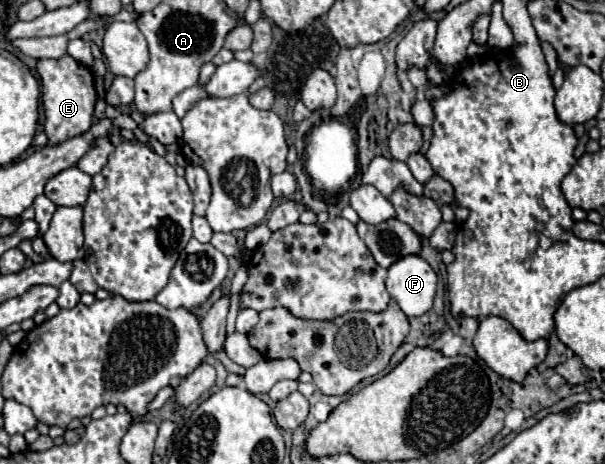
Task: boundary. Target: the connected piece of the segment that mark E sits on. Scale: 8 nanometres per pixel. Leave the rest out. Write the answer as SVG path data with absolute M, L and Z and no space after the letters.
M65 54L57 60L37 60L37 74L41 80L41 100L45 112L43 130L49 142L59 144L67 138L87 132L93 124L95 102L97 102L93 72L87 70L87 66L83 66L69 54Z

